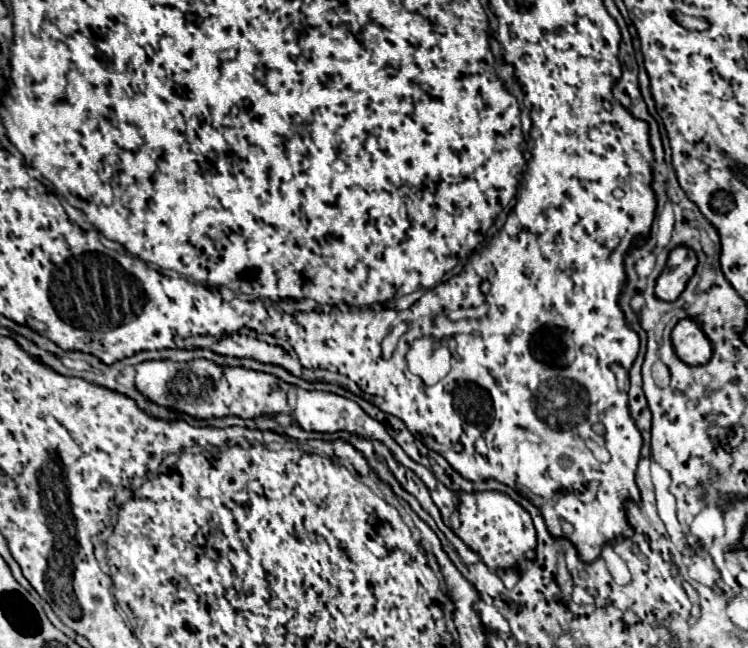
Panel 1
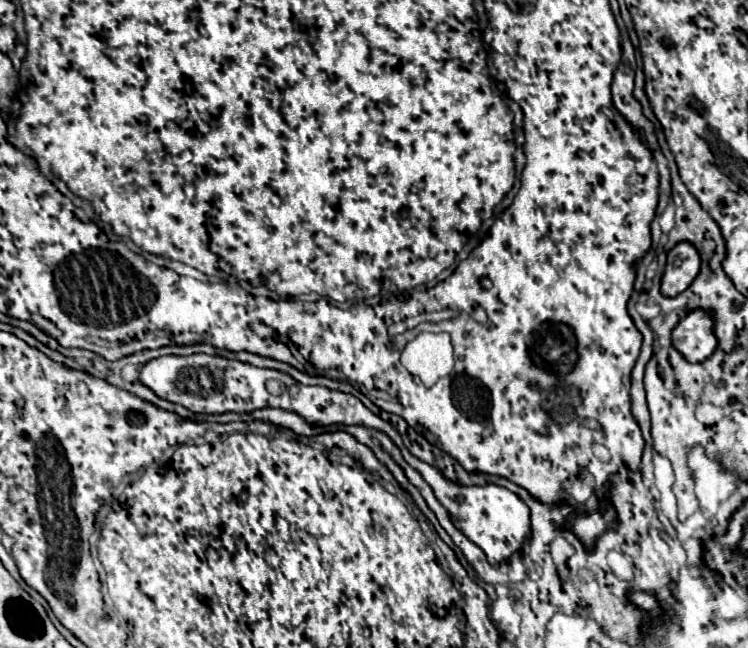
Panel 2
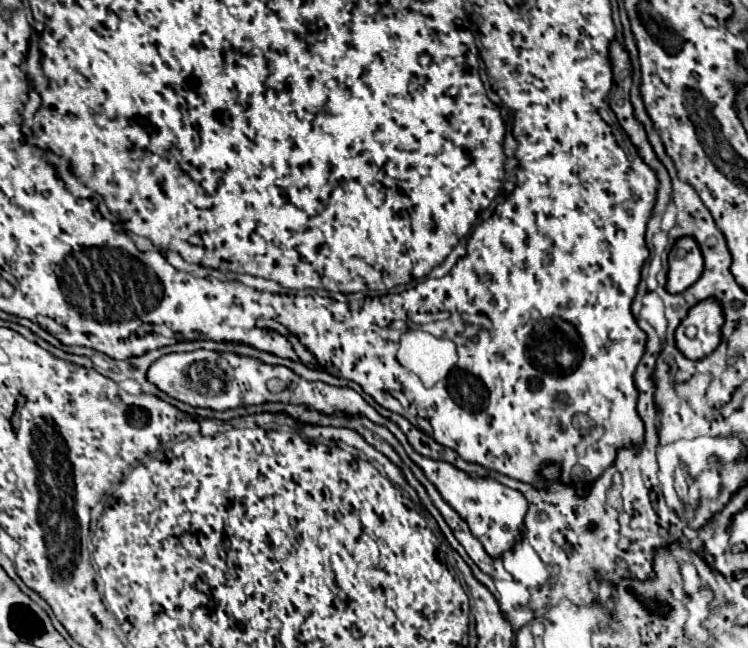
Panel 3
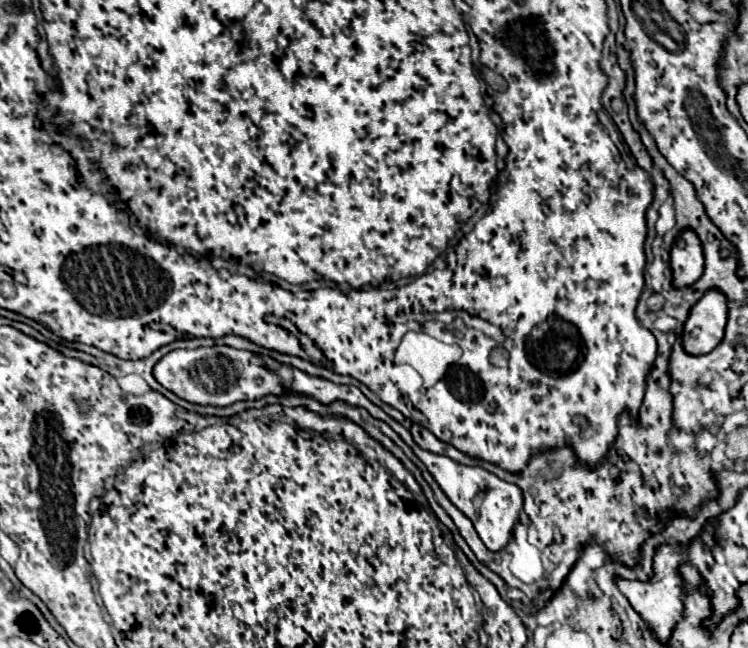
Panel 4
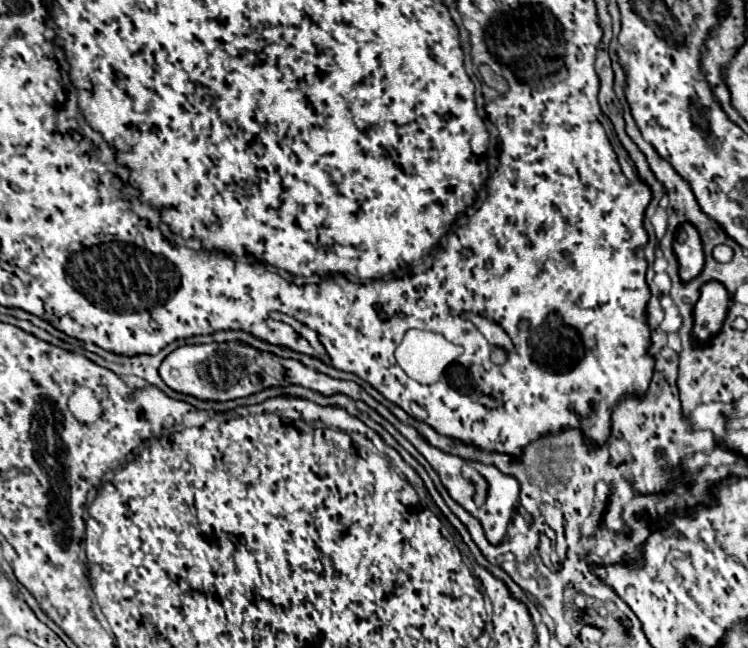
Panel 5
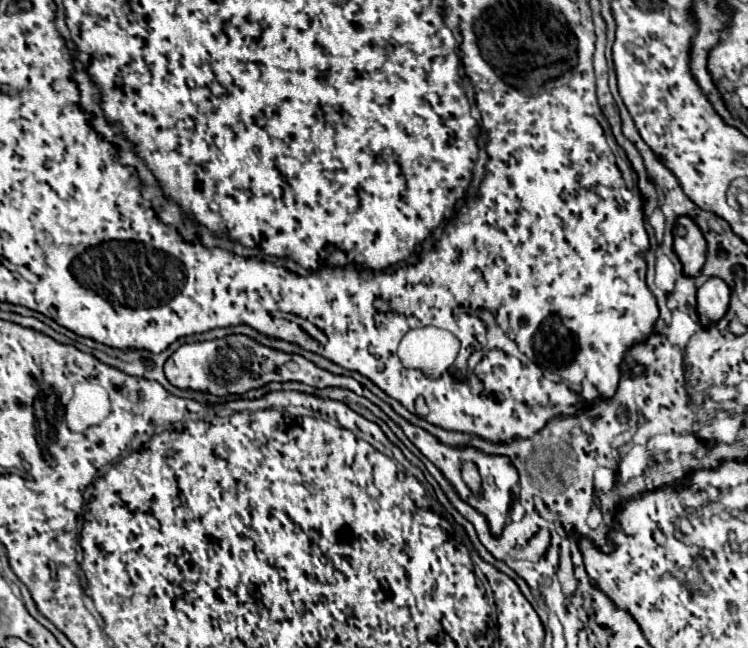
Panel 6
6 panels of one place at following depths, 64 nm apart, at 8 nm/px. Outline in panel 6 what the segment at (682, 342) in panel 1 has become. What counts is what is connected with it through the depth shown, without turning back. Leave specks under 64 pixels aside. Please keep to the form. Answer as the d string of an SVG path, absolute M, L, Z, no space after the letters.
M708 278L700 288L698 288L698 316L704 326L720 320L730 302L730 288L724 284L720 278Z

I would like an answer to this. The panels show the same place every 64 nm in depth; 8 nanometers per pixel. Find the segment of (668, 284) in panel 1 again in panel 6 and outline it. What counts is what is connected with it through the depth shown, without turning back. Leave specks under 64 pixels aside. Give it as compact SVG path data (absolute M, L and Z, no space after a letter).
M680 216L676 220L674 252L678 254L686 276L696 276L700 272L700 268L704 266L706 240L690 216Z

